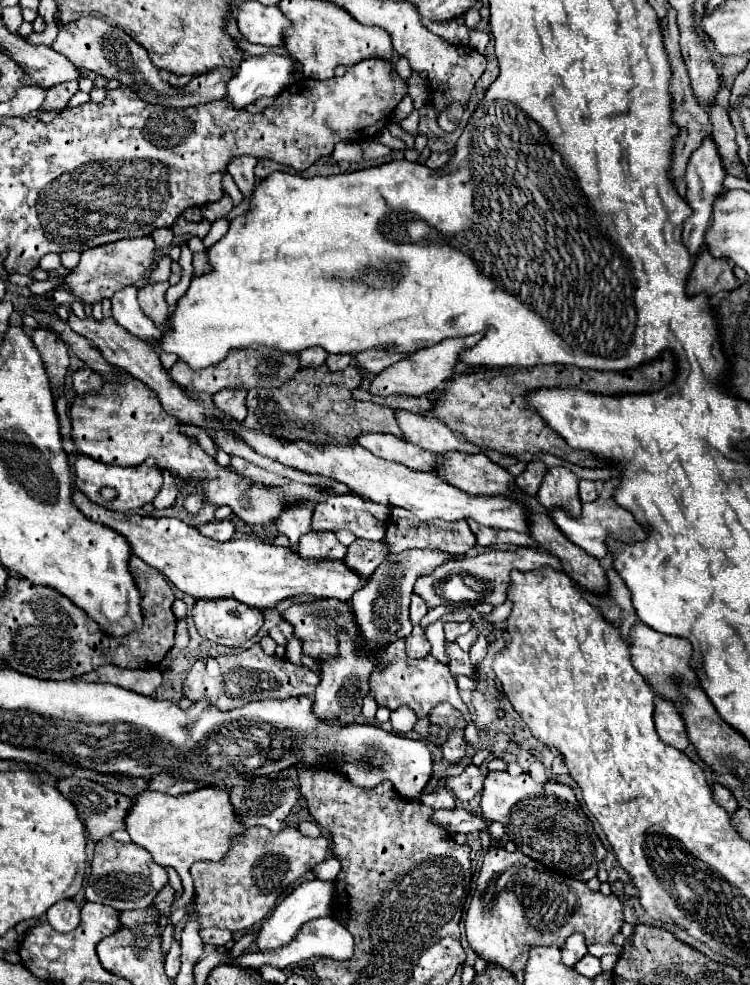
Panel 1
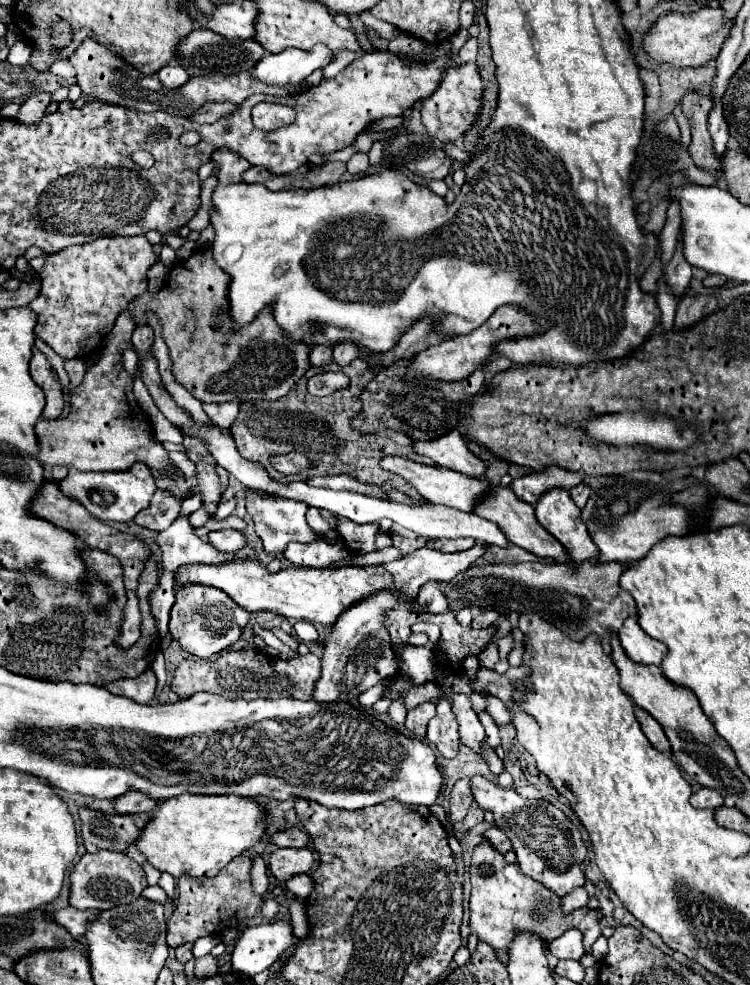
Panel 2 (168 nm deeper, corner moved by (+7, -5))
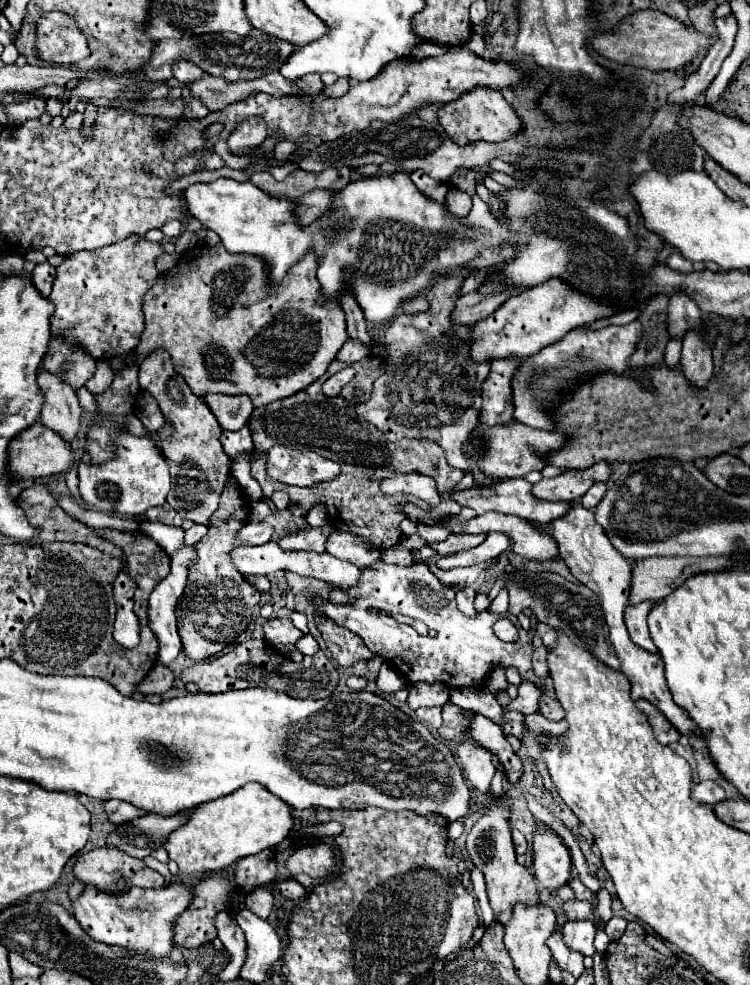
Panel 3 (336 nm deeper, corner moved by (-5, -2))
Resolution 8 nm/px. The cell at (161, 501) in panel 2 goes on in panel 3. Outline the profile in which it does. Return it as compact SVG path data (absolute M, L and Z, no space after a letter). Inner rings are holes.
M165 503L165 505L161 505L161 507L149 509L145 515L147 515L147 519L151 519L151 521L161 521L161 523L165 523L165 525L173 525L173 517L177 515L177 511Z

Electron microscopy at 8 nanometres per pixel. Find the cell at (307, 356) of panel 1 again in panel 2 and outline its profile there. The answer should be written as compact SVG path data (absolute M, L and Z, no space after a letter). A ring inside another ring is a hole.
M313 346L311 350L311 364L313 366L325 366L333 362L333 348L317 348Z

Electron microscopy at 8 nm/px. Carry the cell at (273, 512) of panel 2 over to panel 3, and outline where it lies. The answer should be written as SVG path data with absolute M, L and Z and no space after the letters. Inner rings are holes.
M331 529L327 537L327 553L331 553L337 559L347 559L347 561L357 561L359 569L369 567L373 561L379 559L379 551L369 545L363 537L357 535L345 535L337 529Z

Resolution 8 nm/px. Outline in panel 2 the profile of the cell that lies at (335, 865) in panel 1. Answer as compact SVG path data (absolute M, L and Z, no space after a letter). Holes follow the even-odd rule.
M297 874L297 876L293 876L293 878L289 878L289 880L285 882L285 888L287 888L299 902L305 902L307 896L311 894L311 890L313 890L313 880L311 880L309 874Z

